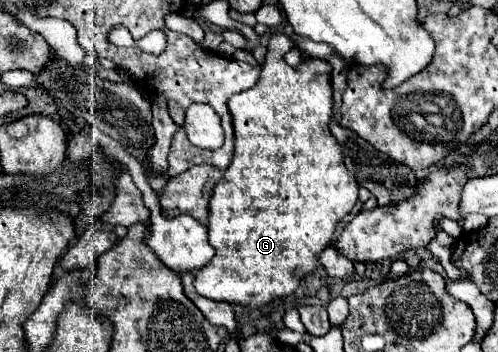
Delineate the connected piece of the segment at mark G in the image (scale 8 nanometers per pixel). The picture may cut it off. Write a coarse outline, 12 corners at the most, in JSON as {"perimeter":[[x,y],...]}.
{"perimeter":[[282,32],[228,100],[196,292],[288,296],[358,202],[332,66]]}

